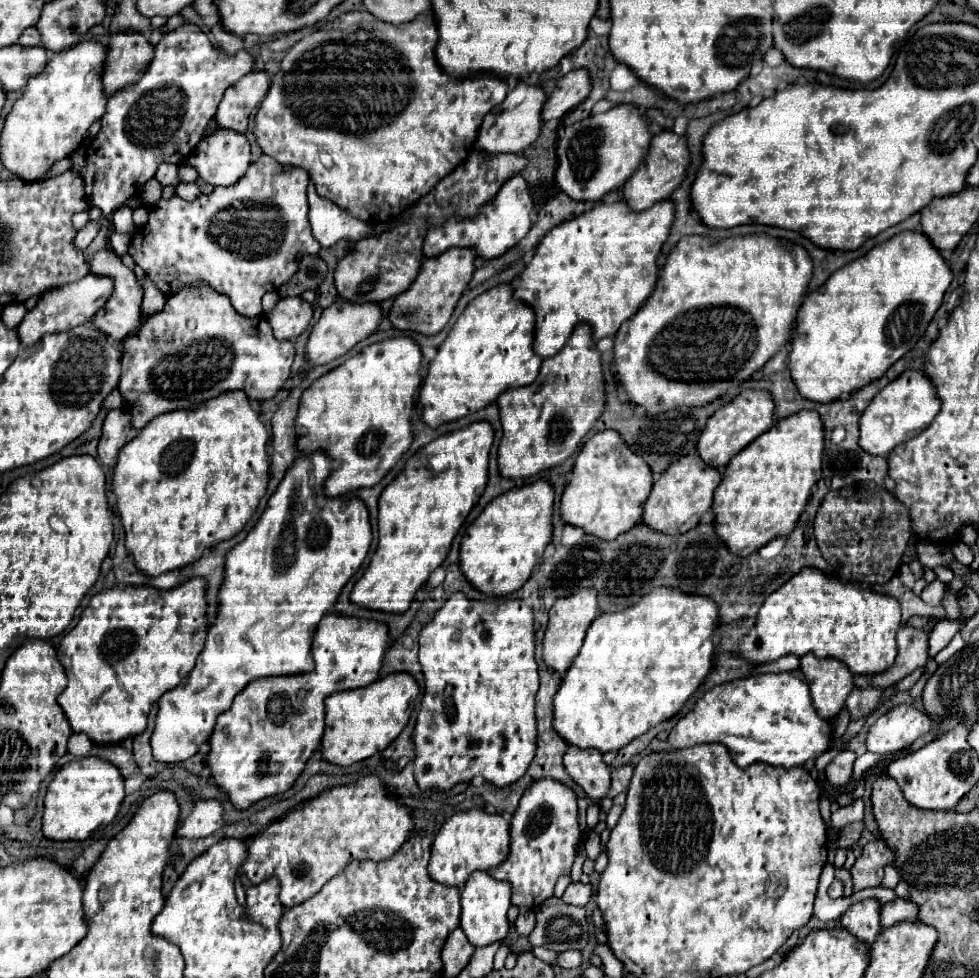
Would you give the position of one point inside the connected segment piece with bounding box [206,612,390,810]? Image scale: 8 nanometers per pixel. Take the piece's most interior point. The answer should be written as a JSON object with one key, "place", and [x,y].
{"place":[258,748]}

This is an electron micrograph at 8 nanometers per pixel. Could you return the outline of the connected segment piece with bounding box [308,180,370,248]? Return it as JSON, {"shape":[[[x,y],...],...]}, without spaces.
{"shape":[[[310,180],[308,185],[308,202],[310,202],[310,224],[312,234],[322,248],[334,246],[338,240],[360,240],[370,234],[370,226],[362,220],[356,220],[330,200],[316,194],[315,185]]]}

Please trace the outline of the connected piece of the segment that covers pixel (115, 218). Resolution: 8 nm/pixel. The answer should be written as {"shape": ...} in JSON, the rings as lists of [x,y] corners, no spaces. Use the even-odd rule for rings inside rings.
{"shape":[[[128,206],[118,208],[118,210],[112,214],[112,222],[114,222],[114,230],[116,230],[116,232],[130,234],[132,228],[134,228],[134,222],[132,222],[132,210],[130,210]]]}

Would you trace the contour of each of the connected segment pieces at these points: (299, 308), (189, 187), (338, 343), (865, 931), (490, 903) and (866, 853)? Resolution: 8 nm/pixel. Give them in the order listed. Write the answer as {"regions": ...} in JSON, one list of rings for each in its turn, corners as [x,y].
{"regions":[[[[280,298],[264,318],[272,326],[276,340],[294,340],[312,320],[312,304],[302,298]]],[[[180,184],[178,188],[176,188],[176,194],[180,196],[180,198],[184,198],[184,200],[194,200],[194,198],[198,198],[202,192],[200,192],[200,188],[196,186],[196,184]]],[[[336,300],[332,306],[328,306],[316,326],[310,332],[308,344],[304,348],[304,358],[308,366],[322,366],[328,364],[340,356],[344,356],[350,348],[354,348],[360,340],[368,338],[380,324],[382,312],[380,304],[348,304],[348,300]]],[[[876,900],[854,902],[842,916],[840,926],[846,928],[852,936],[856,936],[864,944],[872,944],[872,940],[880,934],[880,910],[882,906]]],[[[474,872],[468,882],[462,888],[462,916],[460,916],[460,928],[464,930],[468,942],[476,948],[488,946],[494,942],[502,942],[508,936],[510,924],[506,918],[506,912],[510,908],[510,894],[512,890],[508,884],[492,880],[488,872]]],[[[882,840],[868,842],[862,850],[862,856],[856,860],[852,868],[854,890],[864,890],[870,886],[878,886],[884,878],[884,866],[894,864],[894,854]]]]}

